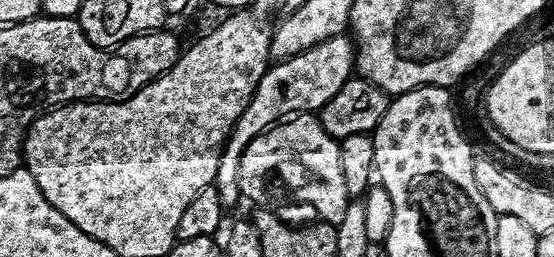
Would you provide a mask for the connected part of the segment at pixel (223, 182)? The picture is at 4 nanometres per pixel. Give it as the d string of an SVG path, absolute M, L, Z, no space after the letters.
M346 34L329 37L293 57L280 59L274 65L268 66L245 113L241 113L241 117L231 128L227 144L221 153L221 161L217 165L217 177L213 186L217 189L219 202L224 208L231 209L235 202L240 202L239 166L241 153L245 153L245 145L249 145L249 141L288 117L318 112L325 105L325 101L329 101L329 97L333 97L333 93L337 93L337 89L341 89L341 85L345 85L345 81L352 78L354 66L355 45Z

